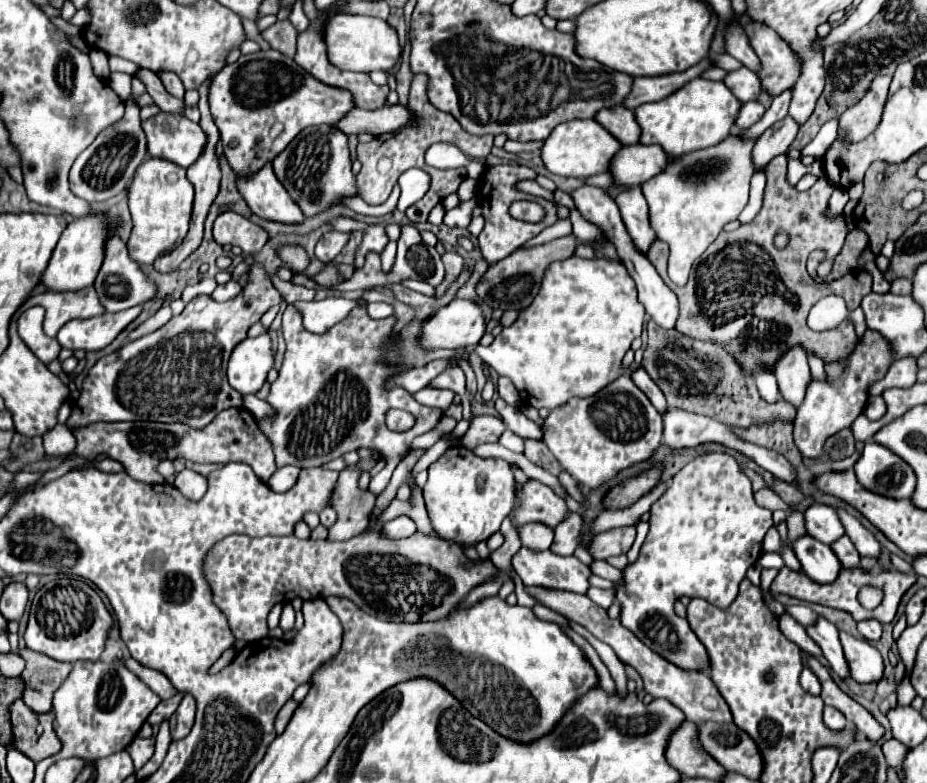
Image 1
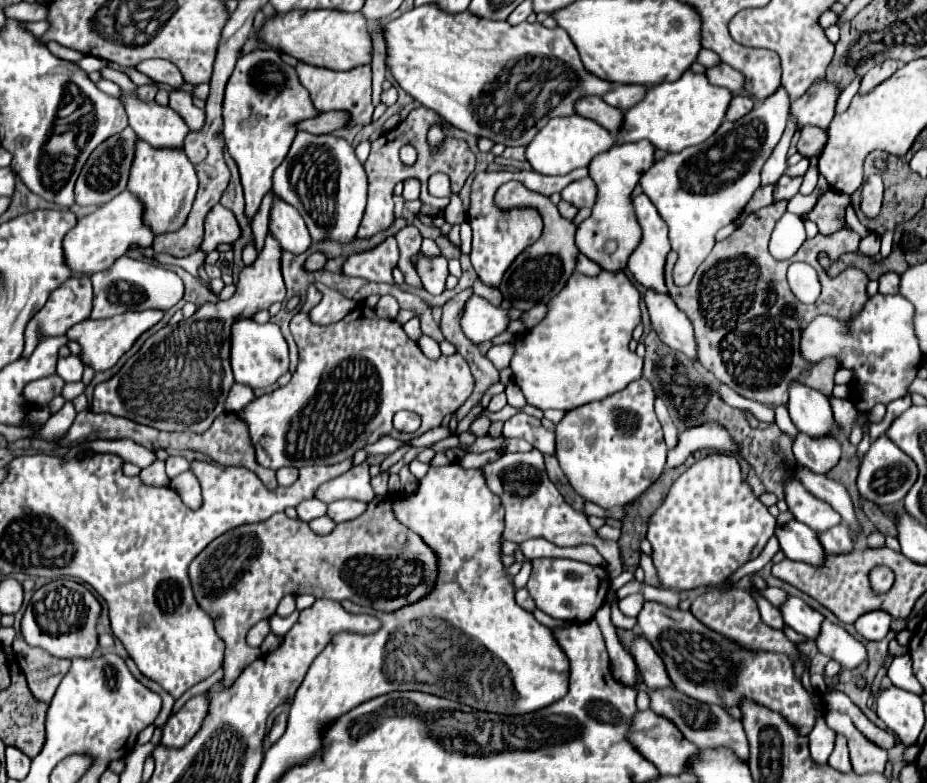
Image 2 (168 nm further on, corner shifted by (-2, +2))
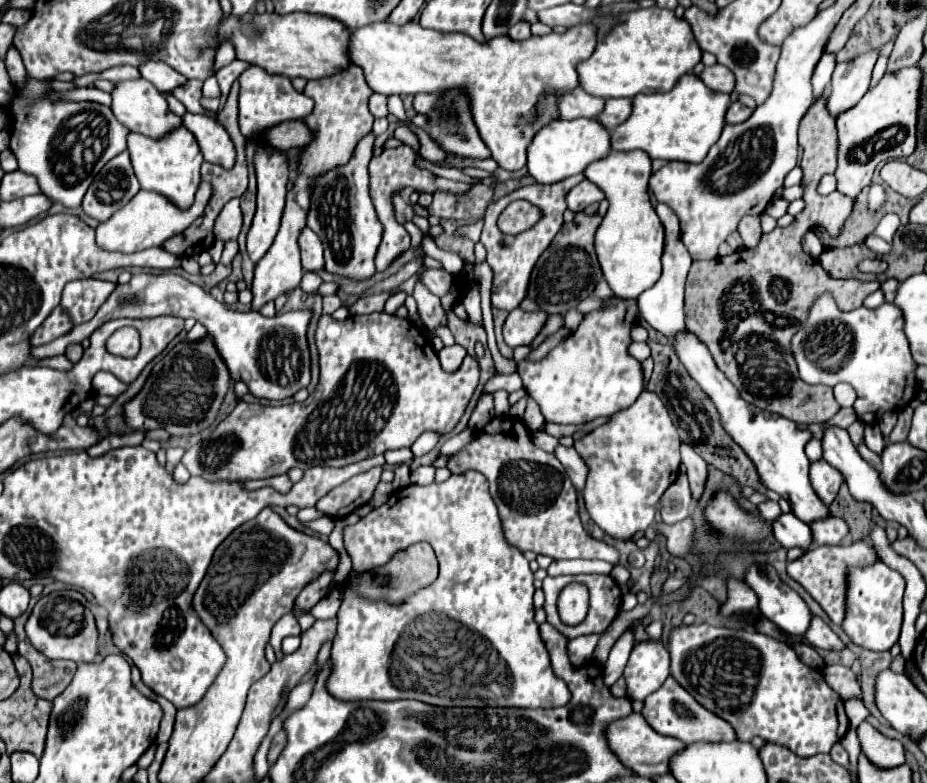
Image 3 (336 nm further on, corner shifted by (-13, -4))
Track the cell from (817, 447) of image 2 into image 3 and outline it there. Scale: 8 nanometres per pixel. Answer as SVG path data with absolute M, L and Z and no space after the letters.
M816 460L810 464L810 482L812 482L816 494L826 504L830 504L836 498L838 488L844 482L844 476L840 474L840 470L830 466L826 460Z

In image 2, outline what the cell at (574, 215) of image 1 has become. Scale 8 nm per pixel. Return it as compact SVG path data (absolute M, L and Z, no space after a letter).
M647 140L633 144L615 144L609 152L595 156L587 166L589 176L597 184L597 200L593 204L591 216L577 228L577 248L581 254L597 260L601 270L623 272L629 256L641 242L641 226L633 208L631 192L637 186L641 174L653 164L653 152L655 148Z

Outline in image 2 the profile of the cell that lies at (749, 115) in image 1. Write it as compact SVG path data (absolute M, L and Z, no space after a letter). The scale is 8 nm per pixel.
M735 96L735 98L731 100L731 104L729 104L729 110L727 110L725 118L731 120L731 122L735 122L735 120L739 120L741 116L745 116L751 108L753 108L753 100L751 100L749 96Z

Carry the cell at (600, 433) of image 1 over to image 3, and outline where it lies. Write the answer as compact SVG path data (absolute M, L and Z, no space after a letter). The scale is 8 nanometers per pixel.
M644 390L630 408L624 408L624 410L612 414L608 422L604 422L590 434L574 440L576 452L584 458L584 462L590 468L586 486L582 490L590 518L604 532L608 532L614 538L628 540L628 538L632 538L634 532L646 530L654 522L654 506L658 504L664 490L678 476L678 470L680 470L678 446L680 446L680 438L672 424L672 418L670 418L664 402L660 400L660 396L650 390Z

